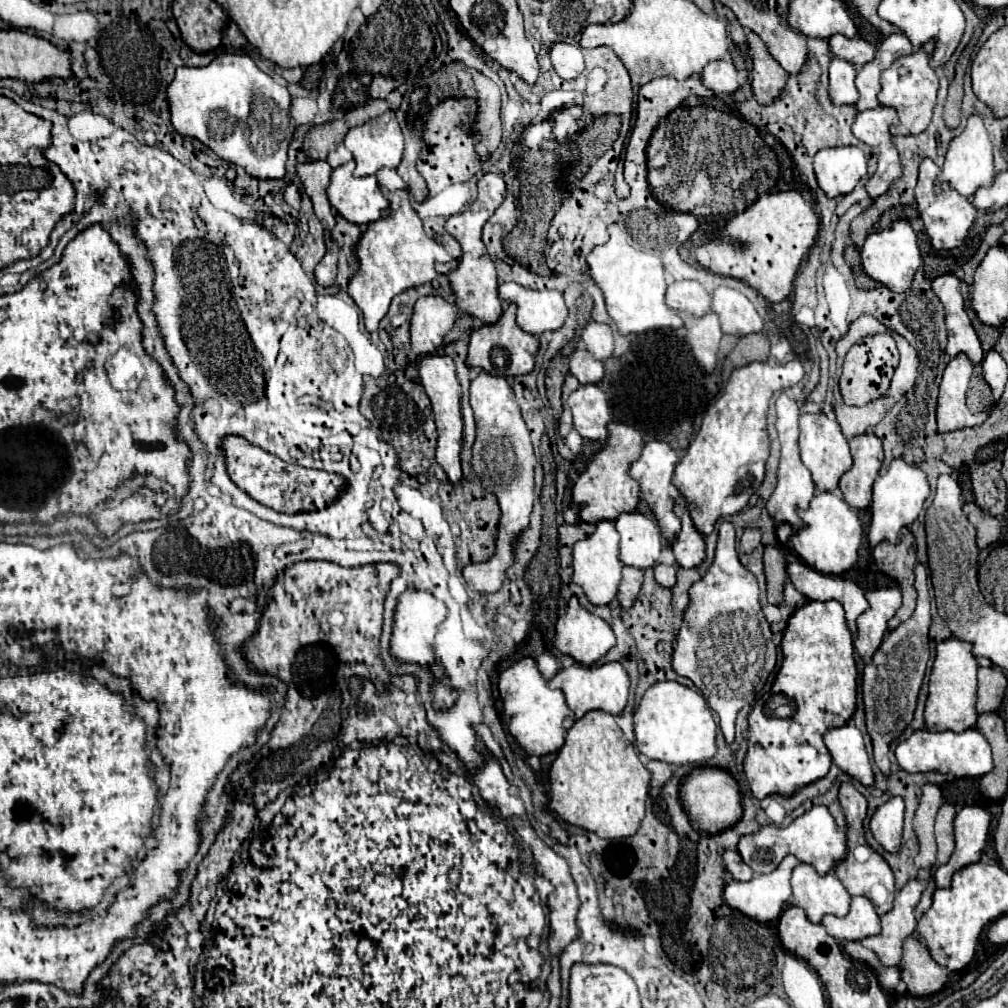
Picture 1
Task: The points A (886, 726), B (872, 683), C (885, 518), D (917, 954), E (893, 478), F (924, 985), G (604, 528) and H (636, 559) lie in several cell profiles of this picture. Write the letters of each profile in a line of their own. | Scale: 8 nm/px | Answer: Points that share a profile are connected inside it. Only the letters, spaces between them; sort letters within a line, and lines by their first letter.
A B
C E
D F
G
H

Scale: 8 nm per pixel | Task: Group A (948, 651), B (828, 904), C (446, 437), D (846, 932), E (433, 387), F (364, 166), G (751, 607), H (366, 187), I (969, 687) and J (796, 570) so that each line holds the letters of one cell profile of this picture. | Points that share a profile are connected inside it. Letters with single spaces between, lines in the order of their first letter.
A I
B
C E
D
F
G
H
J

